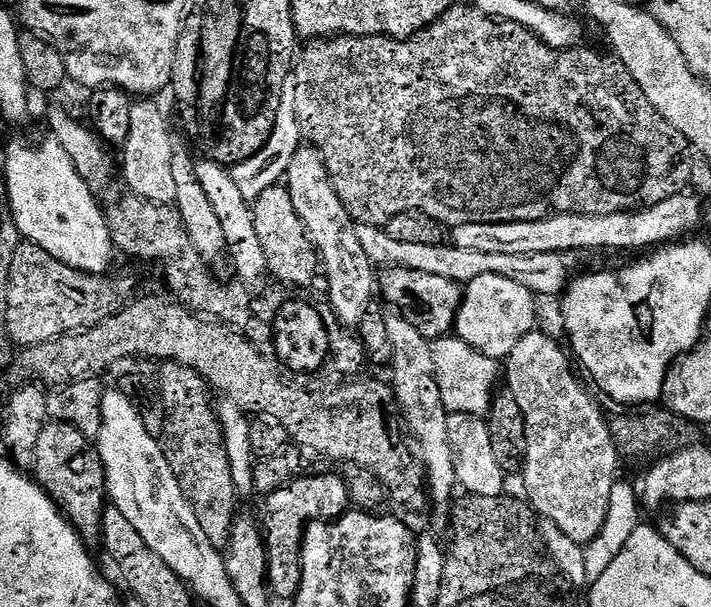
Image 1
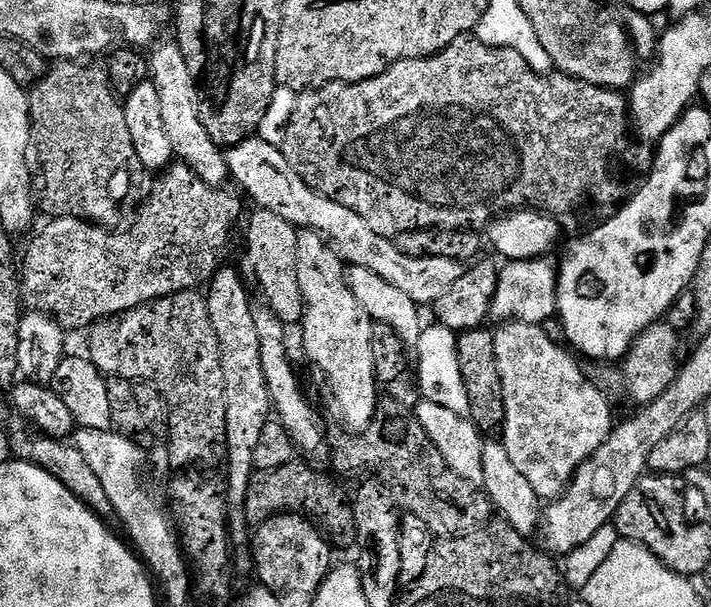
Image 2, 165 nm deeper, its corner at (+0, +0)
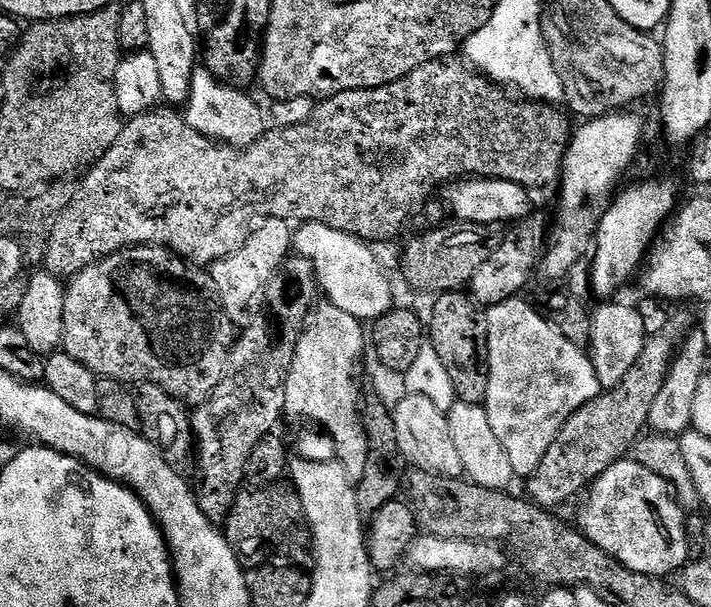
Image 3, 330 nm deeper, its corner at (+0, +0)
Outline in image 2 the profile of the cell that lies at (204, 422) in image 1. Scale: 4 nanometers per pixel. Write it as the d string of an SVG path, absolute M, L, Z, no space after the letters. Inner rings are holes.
M185 290L176 292L170 296L164 296L158 300L152 300L148 304L140 304L136 308L132 308L128 312L122 312L119 316L96 321L92 325L88 336L88 352L87 359L91 360L92 365L105 377L121 376L133 382L139 380L156 380L158 387L164 391L164 400L168 403L168 408L172 413L168 416L168 424L172 429L168 432L168 460L176 467L176 470L212 470L216 463L223 461L226 456L226 394L224 393L224 374L222 372L222 354L220 353L220 343L218 342L218 334L214 334L214 322L210 322L210 310L208 309L207 299L200 293Z

